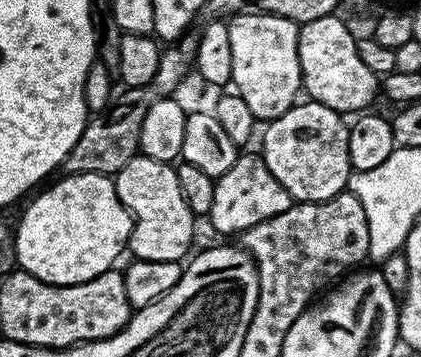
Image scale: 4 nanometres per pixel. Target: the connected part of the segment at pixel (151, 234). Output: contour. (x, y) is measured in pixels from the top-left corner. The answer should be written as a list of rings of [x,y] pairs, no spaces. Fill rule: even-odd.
[[[137,154],[122,166],[114,179],[118,198],[128,207],[128,213],[133,218],[132,236],[128,240],[127,251],[133,252],[131,255],[138,260],[183,261],[193,251],[192,231],[195,230],[197,221],[190,206],[186,206],[186,198],[182,198],[182,186],[178,186],[175,167],[167,160],[155,160]]]

